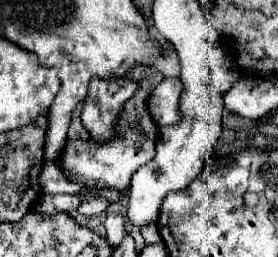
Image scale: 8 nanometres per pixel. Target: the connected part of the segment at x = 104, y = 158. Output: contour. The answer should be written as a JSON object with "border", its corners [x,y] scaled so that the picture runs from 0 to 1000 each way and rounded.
{"border":[[[486,257],[471,280],[457,280],[442,304],[500,319],[500,342],[486,374],[450,405],[435,459],[421,467],[414,490],[414,529],[385,553],[342,553],[335,537],[263,537],[234,560],[219,607],[212,607],[212,646],[234,669],[234,693],[277,716],[299,716],[313,739],[457,739],[471,724],[471,685],[486,677],[493,654],[529,638],[543,607],[558,607],[558,560],[565,560],[565,490],[550,482],[536,436],[529,436],[529,381],[550,358],[550,342],[586,311],[586,288],[572,296],[565,272],[543,272],[529,257]]]}

